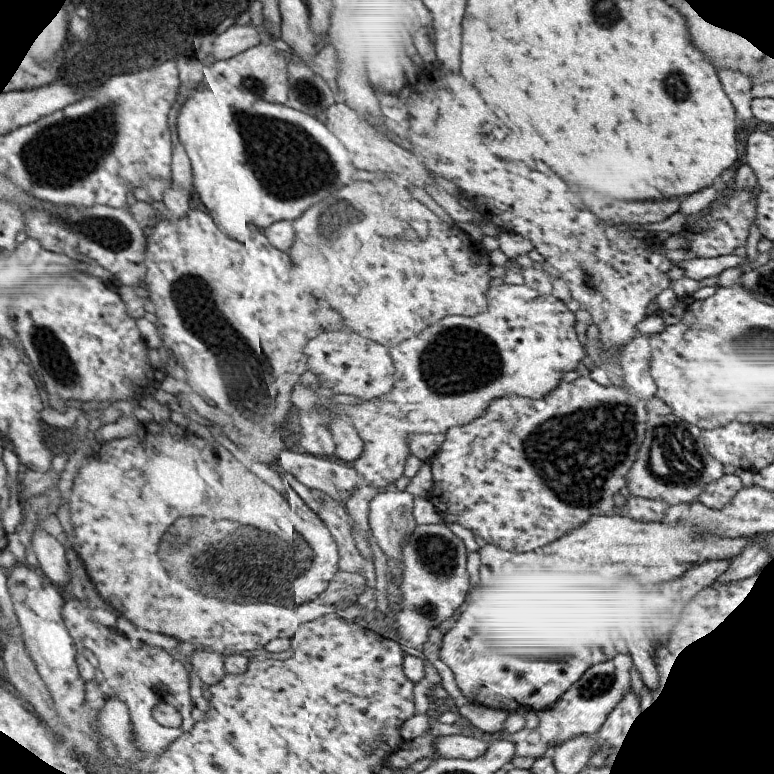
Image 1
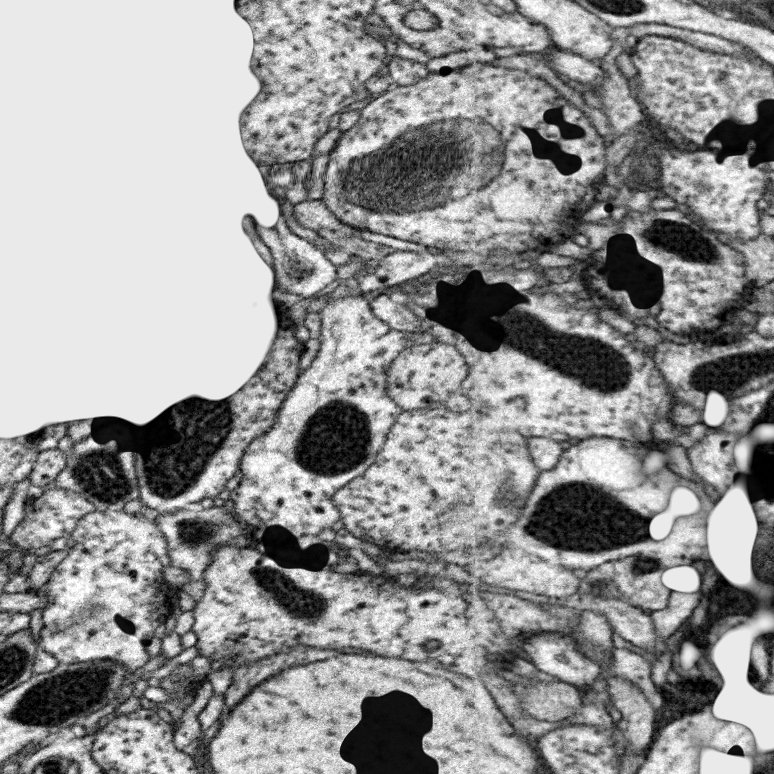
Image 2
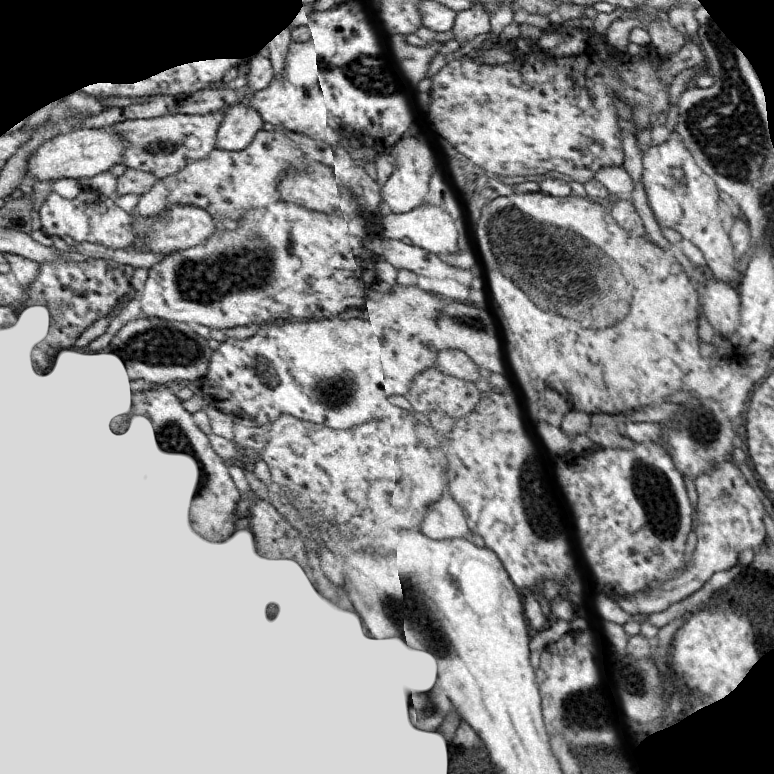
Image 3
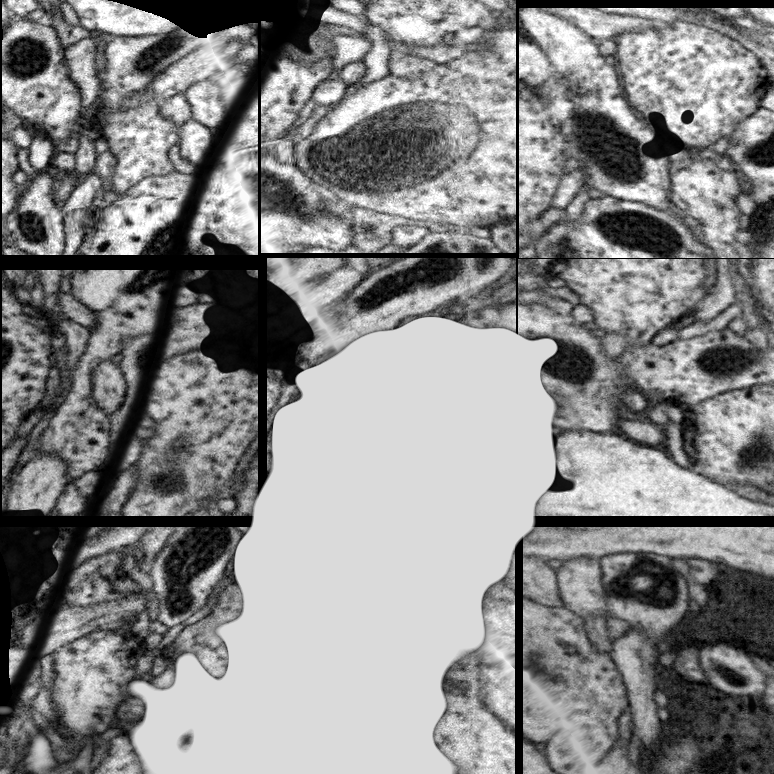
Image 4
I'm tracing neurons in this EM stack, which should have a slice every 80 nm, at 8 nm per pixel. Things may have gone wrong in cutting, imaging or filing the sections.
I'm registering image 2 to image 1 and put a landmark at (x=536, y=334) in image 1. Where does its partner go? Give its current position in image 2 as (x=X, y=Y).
(x=281, y=503)

